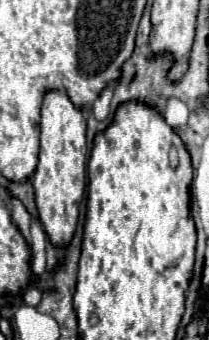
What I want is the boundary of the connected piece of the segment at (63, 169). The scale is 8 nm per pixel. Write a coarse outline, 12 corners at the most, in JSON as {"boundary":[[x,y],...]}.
{"boundary":[[67,93],[41,107],[31,179],[39,221],[67,247],[85,193],[85,121]]}

